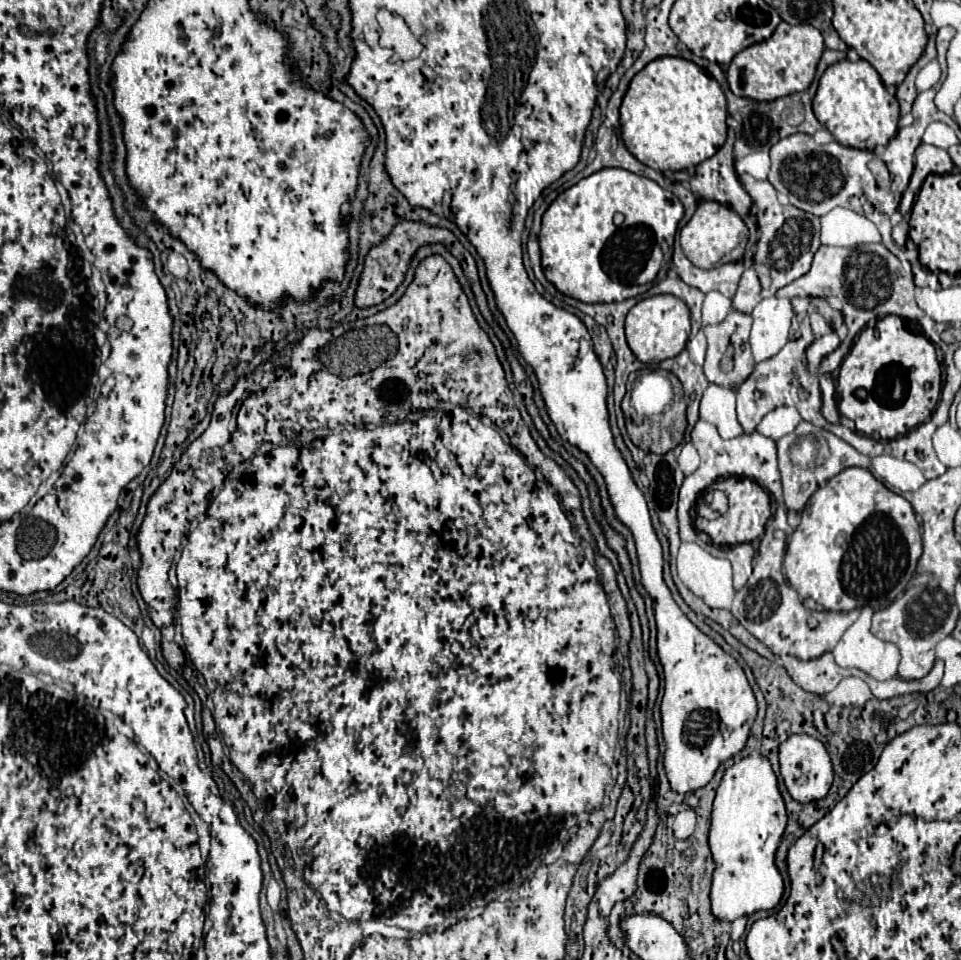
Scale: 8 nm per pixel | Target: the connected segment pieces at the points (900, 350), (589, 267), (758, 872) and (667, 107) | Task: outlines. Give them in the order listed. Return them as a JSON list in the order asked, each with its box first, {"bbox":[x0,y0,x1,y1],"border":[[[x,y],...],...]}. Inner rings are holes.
[{"bbox":[836,316,942,440],"border":[[[898,316],[880,318],[874,326],[862,330],[858,342],[852,346],[850,354],[844,358],[840,366],[836,396],[838,396],[838,412],[856,424],[856,430],[874,438],[874,440],[892,440],[908,434],[916,426],[928,422],[930,414],[936,408],[940,398],[940,376],[942,366],[936,358],[934,344],[918,334],[912,334],[902,324],[904,320]]]},{"bbox":[538,168,682,302],"border":[[[602,168],[600,172],[562,192],[544,212],[538,240],[542,250],[542,270],[558,292],[580,302],[620,302],[632,296],[642,296],[668,274],[672,266],[672,244],[682,216],[682,202],[672,192],[660,188],[654,180],[622,168]],[[616,212],[626,216],[620,228],[616,228],[612,222]]]},{"bbox":[710,754,788,922],"border":[[[750,754],[726,768],[722,782],[716,790],[710,826],[710,852],[716,866],[712,874],[710,900],[712,900],[712,914],[718,920],[734,922],[740,916],[750,916],[760,910],[774,910],[780,904],[784,894],[784,878],[776,866],[776,850],[786,830],[786,822],[788,822],[786,806],[778,790],[776,774],[766,756]]]},{"bbox":[620,58,726,172],"border":[[[656,58],[638,72],[620,106],[622,140],[646,166],[678,172],[712,158],[726,142],[726,96],[706,70],[684,58]]]}]

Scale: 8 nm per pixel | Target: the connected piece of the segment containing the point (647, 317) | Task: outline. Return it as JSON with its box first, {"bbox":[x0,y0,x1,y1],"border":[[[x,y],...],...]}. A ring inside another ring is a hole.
{"bbox":[626,294,690,364],"border":[[[658,294],[642,298],[626,316],[628,346],[634,352],[634,356],[644,364],[662,362],[678,356],[686,346],[688,334],[690,334],[690,312],[688,306],[676,296]]]}

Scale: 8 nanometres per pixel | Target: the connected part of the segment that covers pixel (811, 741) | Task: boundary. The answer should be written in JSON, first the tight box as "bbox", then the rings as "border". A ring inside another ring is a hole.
{"bbox":[780,734,834,804],"border":[[[794,734],[786,742],[780,744],[780,774],[784,778],[784,784],[790,792],[790,796],[796,802],[808,804],[812,800],[820,800],[828,794],[834,778],[830,756],[824,748],[824,744],[808,734]]]}

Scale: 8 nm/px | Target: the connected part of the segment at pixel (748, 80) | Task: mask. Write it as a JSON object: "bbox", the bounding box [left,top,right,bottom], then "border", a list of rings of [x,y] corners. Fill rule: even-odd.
{"bbox":[726,22,824,102],"border":[[[780,22],[776,32],[766,42],[748,46],[744,52],[734,56],[734,60],[726,70],[728,86],[736,96],[752,98],[758,102],[804,92],[812,84],[822,52],[824,52],[824,38],[820,30],[812,28],[810,24],[792,26],[788,22]]]}

